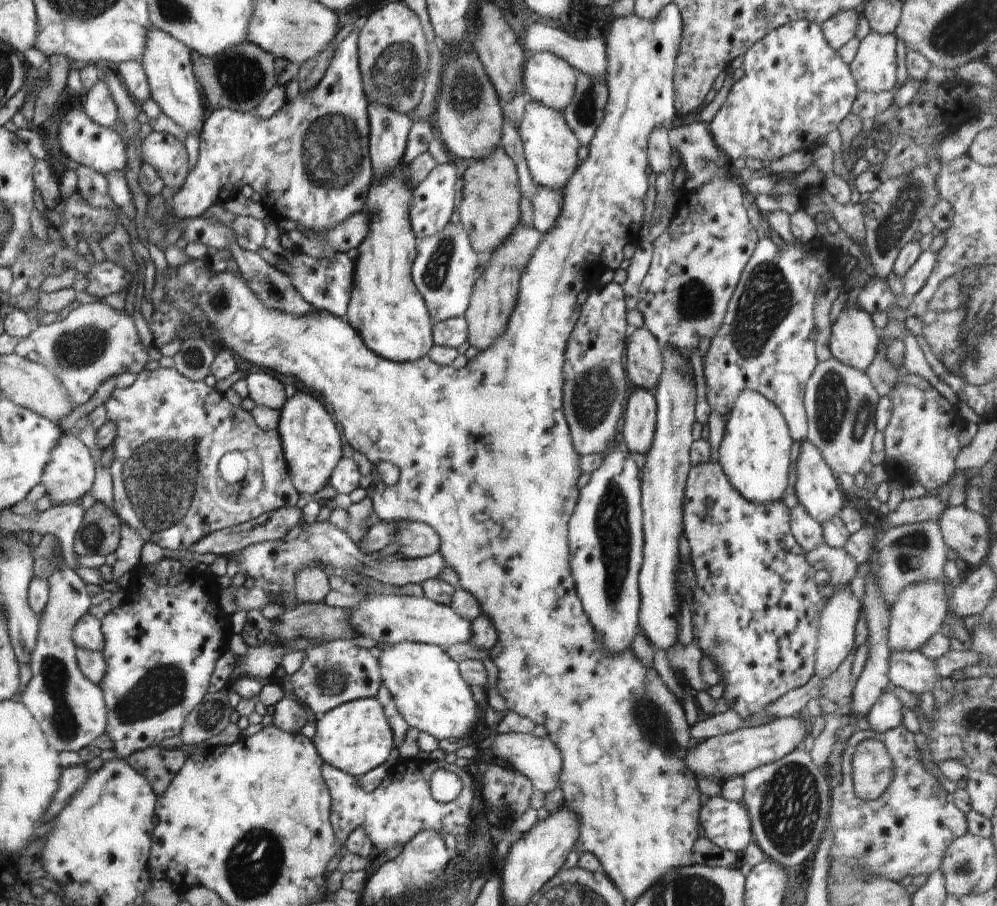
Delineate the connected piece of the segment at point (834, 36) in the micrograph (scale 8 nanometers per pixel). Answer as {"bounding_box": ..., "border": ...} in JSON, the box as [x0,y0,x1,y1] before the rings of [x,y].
{"bounding_box":[820,9,860,50],"border":[[[860,9],[840,11],[820,24],[822,34],[824,34],[826,42],[831,44],[832,50],[840,50],[846,42],[852,40],[852,36],[856,34],[856,28],[858,28],[860,12]]]}

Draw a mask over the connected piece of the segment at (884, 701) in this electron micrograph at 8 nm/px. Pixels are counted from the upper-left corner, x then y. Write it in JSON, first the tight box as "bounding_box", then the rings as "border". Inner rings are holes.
{"bounding_box":[866,692,902,732],"border":[[[885,692],[874,703],[866,718],[869,728],[876,732],[886,732],[902,723],[902,702],[894,692]]]}

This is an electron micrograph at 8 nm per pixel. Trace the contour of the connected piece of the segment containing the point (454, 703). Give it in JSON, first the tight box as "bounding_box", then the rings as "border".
{"bounding_box":[378,641,478,741],"border":[[[400,641],[386,650],[382,650],[378,657],[378,668],[382,684],[388,688],[392,700],[398,708],[402,718],[411,728],[419,732],[426,732],[436,740],[460,741],[460,738],[470,736],[472,728],[478,722],[478,704],[472,697],[469,684],[462,678],[458,663],[454,662],[441,646]]]}

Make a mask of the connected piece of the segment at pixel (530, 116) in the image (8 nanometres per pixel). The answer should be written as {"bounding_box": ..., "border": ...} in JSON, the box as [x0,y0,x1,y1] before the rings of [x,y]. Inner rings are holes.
{"bounding_box":[515,98,581,191],"border":[[[530,98],[524,108],[524,116],[522,116],[520,124],[516,124],[515,127],[522,140],[524,158],[534,182],[540,187],[562,191],[566,182],[570,180],[570,176],[576,172],[579,166],[578,148],[581,146],[570,130],[563,112]]]}

